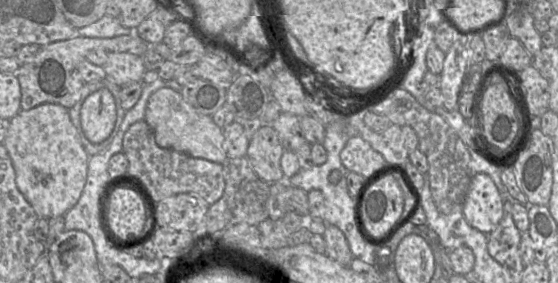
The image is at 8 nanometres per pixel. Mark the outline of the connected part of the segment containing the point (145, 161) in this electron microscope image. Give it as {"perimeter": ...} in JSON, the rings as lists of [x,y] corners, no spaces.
{"perimeter":[[[144,120],[134,123],[127,130],[123,137],[122,152],[129,162],[127,173],[137,176],[143,182],[156,203],[176,194],[190,193],[198,194],[212,205],[224,193],[225,179],[222,164],[159,147],[152,129]]]}

